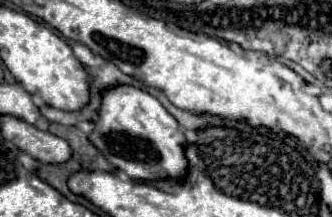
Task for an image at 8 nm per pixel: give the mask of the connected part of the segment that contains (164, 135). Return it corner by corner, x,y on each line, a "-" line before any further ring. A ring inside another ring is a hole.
129,84
109,88
109,92
101,92
97,114
99,120
95,120
89,140
121,174
139,180
159,180
169,176
181,178
187,172
183,152
187,140
179,132
177,120
149,92

